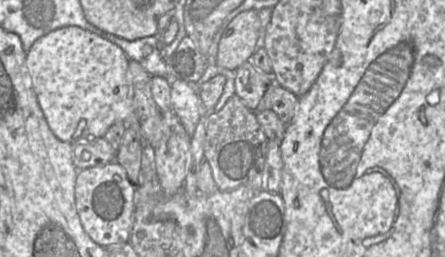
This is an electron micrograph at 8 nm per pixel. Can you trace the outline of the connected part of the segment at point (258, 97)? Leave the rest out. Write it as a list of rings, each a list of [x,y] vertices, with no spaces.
[[[251,61],[242,64],[236,72],[235,94],[254,113],[270,109],[269,87],[273,83],[271,74],[256,68]]]

